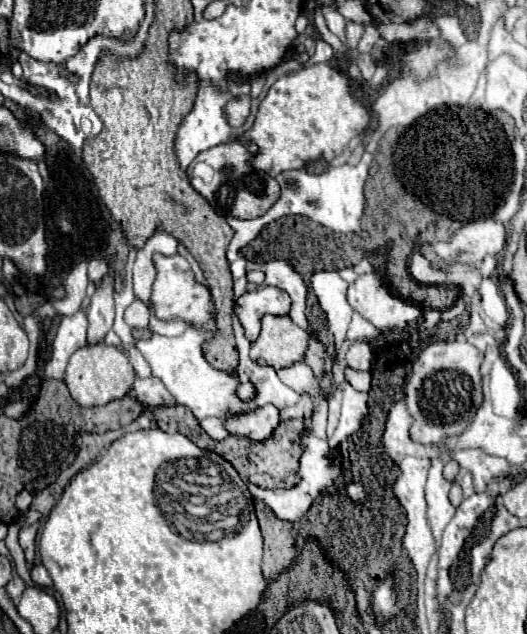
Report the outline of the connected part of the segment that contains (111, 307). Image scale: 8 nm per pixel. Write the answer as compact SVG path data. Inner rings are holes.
M109 272L101 284L97 286L97 292L91 298L91 306L87 312L89 330L87 330L87 342L99 344L103 342L105 334L113 326L115 316L115 304L113 304L113 274Z

